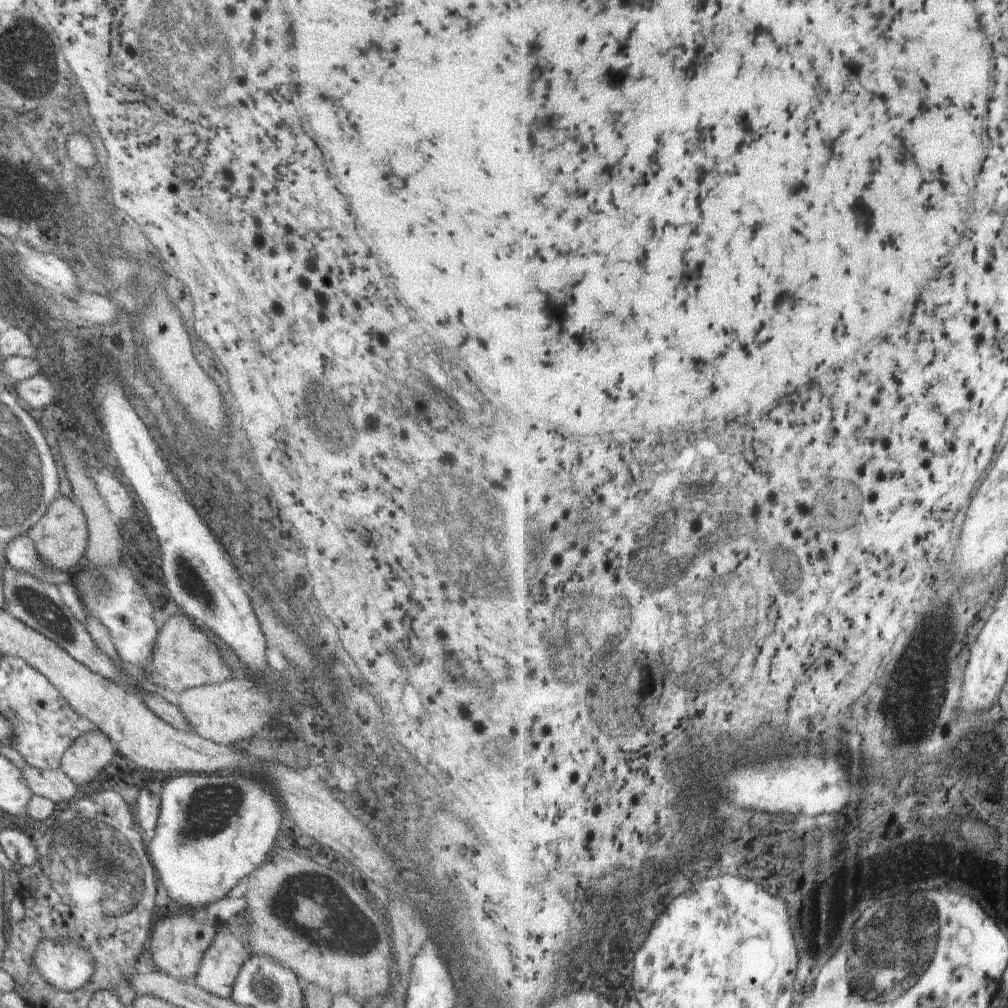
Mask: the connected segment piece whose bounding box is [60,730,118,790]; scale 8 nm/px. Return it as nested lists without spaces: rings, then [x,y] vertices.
[[[92,730],[82,734],[64,752],[60,760],[60,768],[76,784],[76,787],[86,790],[92,778],[96,778],[100,770],[112,762],[117,752],[106,735],[100,730]]]

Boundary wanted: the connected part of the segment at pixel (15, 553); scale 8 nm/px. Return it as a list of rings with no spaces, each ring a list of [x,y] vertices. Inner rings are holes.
[[[26,535],[14,538],[8,548],[4,550],[4,556],[11,568],[16,568],[16,572],[26,572],[44,583],[54,584],[56,587],[60,584],[74,584],[71,576],[60,570],[50,570],[42,564],[32,540]]]

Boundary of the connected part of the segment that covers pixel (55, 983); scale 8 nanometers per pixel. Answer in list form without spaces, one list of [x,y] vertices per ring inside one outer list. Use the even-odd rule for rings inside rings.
[[[68,938],[42,940],[35,957],[38,974],[59,992],[74,992],[88,984],[96,966],[92,954]]]

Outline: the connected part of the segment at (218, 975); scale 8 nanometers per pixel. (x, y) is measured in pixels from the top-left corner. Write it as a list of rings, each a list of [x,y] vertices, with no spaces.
[[[244,913],[232,916],[232,920],[220,924],[216,928],[214,942],[206,950],[198,974],[195,977],[194,984],[200,990],[208,992],[208,994],[212,994],[216,998],[231,999],[236,976],[240,973],[244,962],[250,958],[248,956],[250,954],[250,946],[244,942],[244,938],[248,936],[250,928],[246,926],[246,920],[242,916],[244,916]]]

